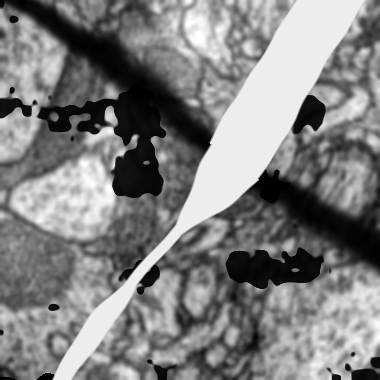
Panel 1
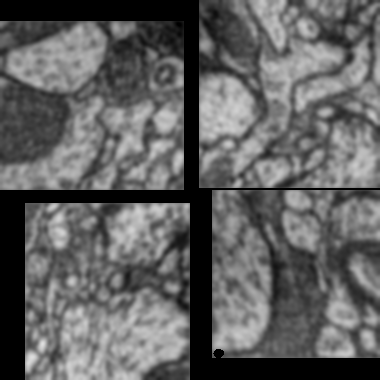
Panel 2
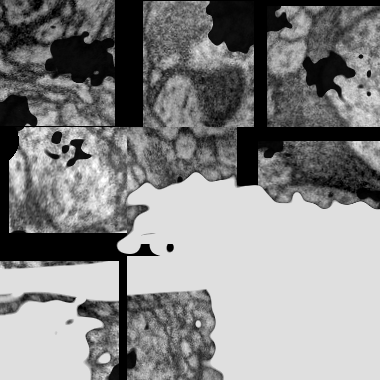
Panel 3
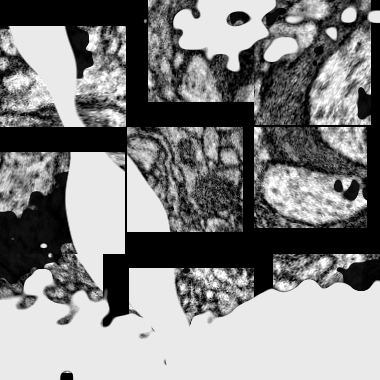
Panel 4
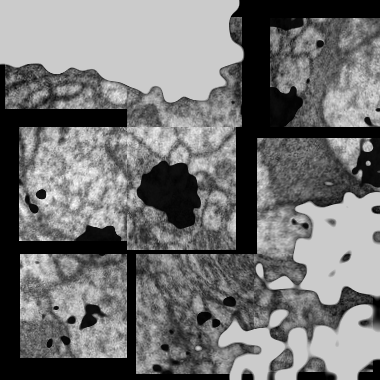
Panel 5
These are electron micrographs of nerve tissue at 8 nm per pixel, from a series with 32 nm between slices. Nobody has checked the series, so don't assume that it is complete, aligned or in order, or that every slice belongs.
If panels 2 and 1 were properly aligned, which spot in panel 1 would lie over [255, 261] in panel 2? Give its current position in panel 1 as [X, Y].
[48, 55]

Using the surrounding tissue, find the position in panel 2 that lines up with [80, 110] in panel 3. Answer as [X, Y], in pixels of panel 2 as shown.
[308, 127]

